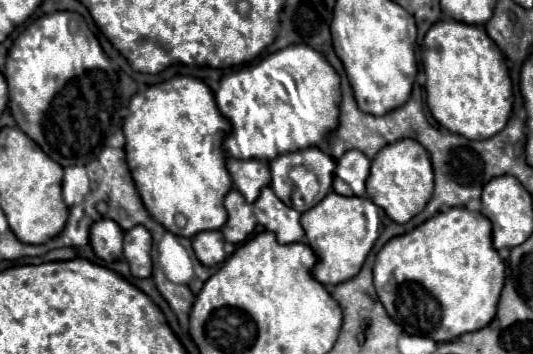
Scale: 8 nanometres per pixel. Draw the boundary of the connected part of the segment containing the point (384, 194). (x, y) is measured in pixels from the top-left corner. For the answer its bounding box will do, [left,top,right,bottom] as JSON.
[366,138,433,224]

